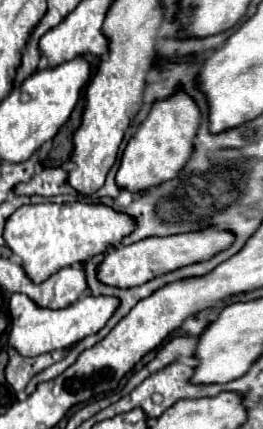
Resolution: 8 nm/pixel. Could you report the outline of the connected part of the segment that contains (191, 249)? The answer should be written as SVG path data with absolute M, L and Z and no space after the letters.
M204 228L200 232L174 234L174 236L166 236L166 238L144 238L130 246L120 244L114 250L110 250L108 254L104 254L104 260L96 268L96 278L106 286L134 288L134 286L140 286L140 284L156 278L156 276L178 270L182 266L210 260L214 254L226 250L232 242L234 242L234 236L230 232Z

